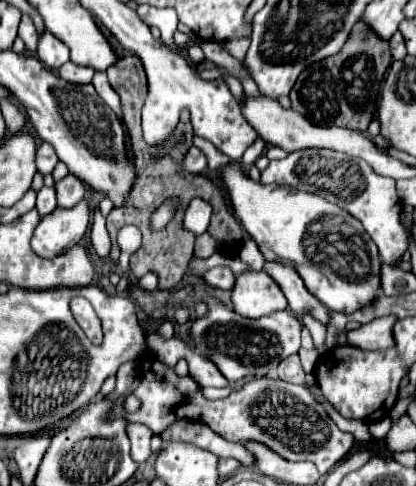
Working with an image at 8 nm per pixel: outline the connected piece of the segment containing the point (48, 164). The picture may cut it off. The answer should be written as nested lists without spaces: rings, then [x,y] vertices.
[[[42,142],[38,152],[36,152],[36,168],[42,172],[42,174],[50,174],[54,170],[58,162],[58,156],[56,152],[52,150],[52,146],[48,142]]]

